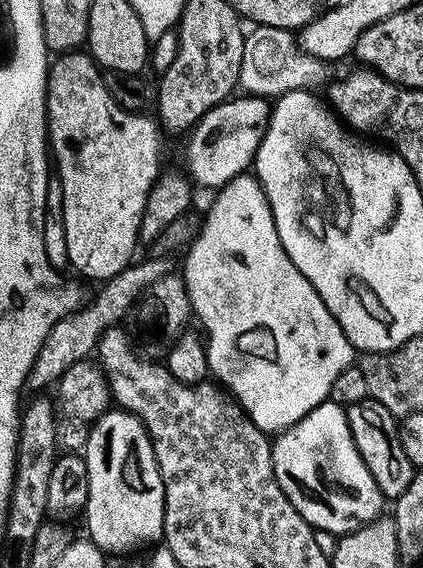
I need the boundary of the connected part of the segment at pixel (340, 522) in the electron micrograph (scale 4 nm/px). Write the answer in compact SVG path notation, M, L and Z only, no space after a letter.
M329 399L316 406L300 422L273 437L270 454L280 490L311 528L339 537L383 515L383 494L356 450L343 405Z

